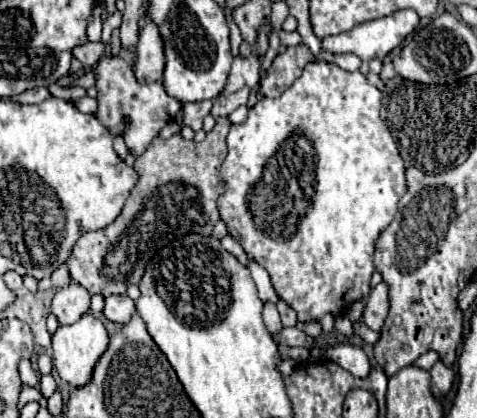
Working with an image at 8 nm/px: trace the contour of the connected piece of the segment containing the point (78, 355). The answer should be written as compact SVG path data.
M84 313L76 323L58 325L58 329L54 331L52 363L66 383L70 383L72 387L84 385L84 381L88 381L88 377L92 377L92 369L94 369L96 361L100 359L100 353L104 353L106 347L108 347L108 331L106 331L104 323L98 317Z

